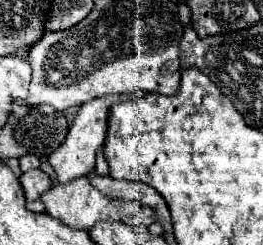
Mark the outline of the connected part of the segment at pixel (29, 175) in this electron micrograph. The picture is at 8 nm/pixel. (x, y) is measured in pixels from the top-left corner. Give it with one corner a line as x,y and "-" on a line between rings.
31,169
19,177
25,197
27,197
27,209
33,213
45,213
45,205
41,201
41,195
51,189
51,179
41,169

